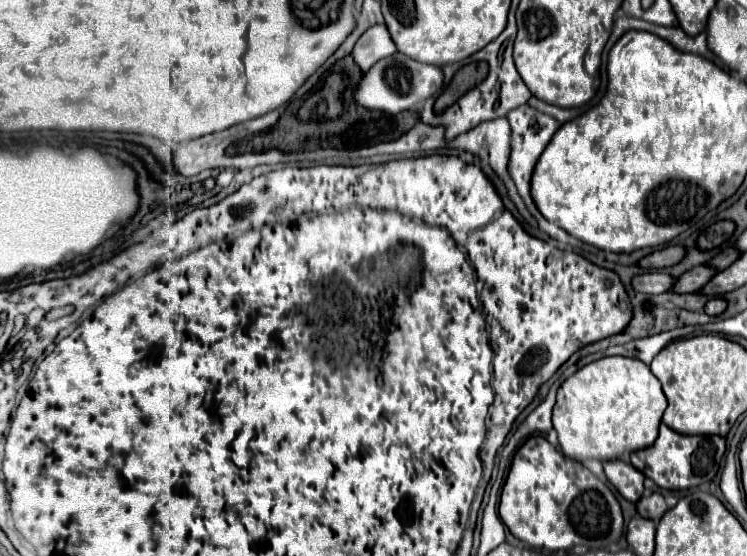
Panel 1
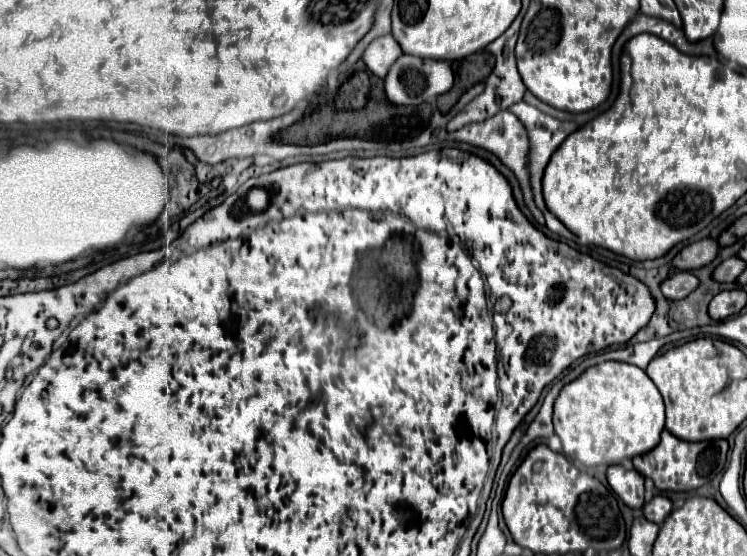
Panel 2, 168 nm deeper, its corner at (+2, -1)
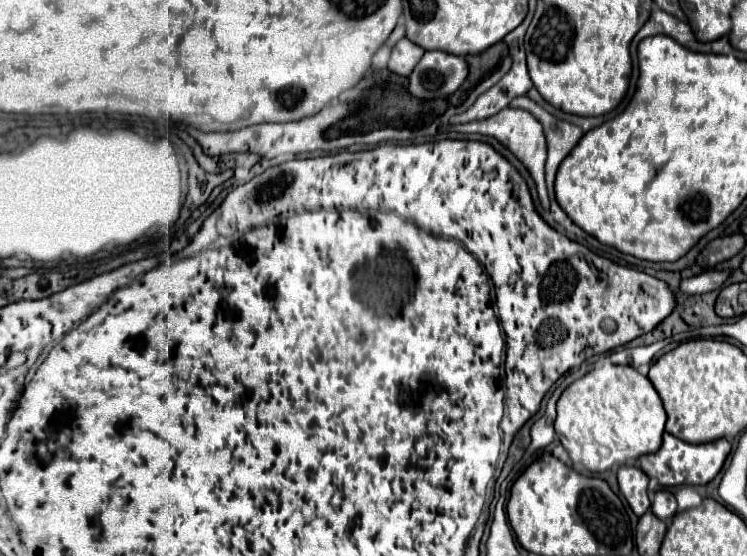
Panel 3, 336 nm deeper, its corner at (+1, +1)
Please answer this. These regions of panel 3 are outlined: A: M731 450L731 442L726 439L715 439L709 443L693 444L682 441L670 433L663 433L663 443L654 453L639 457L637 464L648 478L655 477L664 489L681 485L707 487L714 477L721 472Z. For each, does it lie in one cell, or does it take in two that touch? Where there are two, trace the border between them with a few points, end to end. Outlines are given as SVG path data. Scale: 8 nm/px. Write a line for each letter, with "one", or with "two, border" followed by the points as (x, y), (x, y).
A: one

